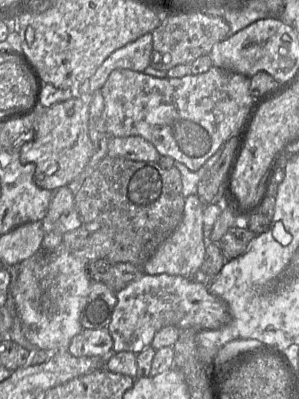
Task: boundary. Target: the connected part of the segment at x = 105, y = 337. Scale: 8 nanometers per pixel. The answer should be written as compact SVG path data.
M84 328L72 338L68 351L76 357L106 358L113 352L113 339L108 328Z

